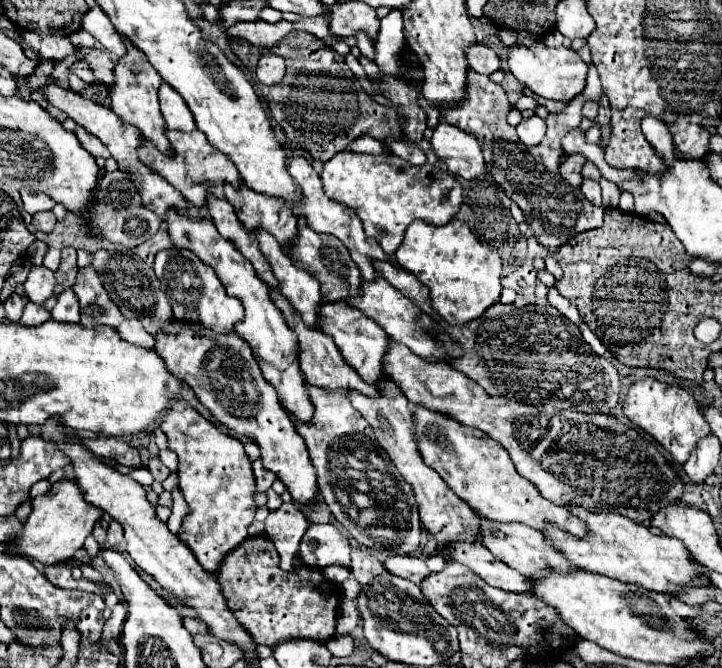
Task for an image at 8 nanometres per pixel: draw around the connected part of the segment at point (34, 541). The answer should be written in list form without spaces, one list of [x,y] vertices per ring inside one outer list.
[[[73,478],[59,480],[51,486],[51,494],[43,494],[33,498],[33,510],[21,526],[21,532],[7,544],[7,552],[11,556],[33,558],[41,566],[51,566],[55,562],[73,558],[77,550],[83,548],[85,538],[91,534],[93,524],[103,512],[91,504],[87,504],[79,492],[79,486]]]

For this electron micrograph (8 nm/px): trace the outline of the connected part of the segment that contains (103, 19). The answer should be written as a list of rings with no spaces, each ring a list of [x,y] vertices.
[[[97,6],[89,8],[89,12],[83,16],[83,28],[85,28],[89,34],[93,34],[93,36],[95,36],[107,50],[111,50],[115,56],[123,56],[125,46],[123,46],[123,42],[121,42],[121,36],[119,36],[119,32],[113,28],[109,16],[107,16],[101,8],[97,8]]]

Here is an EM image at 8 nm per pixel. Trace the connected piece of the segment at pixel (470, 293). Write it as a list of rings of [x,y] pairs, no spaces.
[[[415,220],[395,258],[399,266],[415,272],[429,288],[431,306],[447,324],[465,324],[479,318],[501,296],[501,256],[497,250],[483,246],[467,224],[455,220],[445,226],[433,226],[425,220]]]

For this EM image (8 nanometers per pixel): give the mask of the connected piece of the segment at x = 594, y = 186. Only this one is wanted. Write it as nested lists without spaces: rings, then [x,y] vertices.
[[[585,180],[581,186],[581,192],[591,200],[593,204],[601,204],[601,186],[595,180]]]

